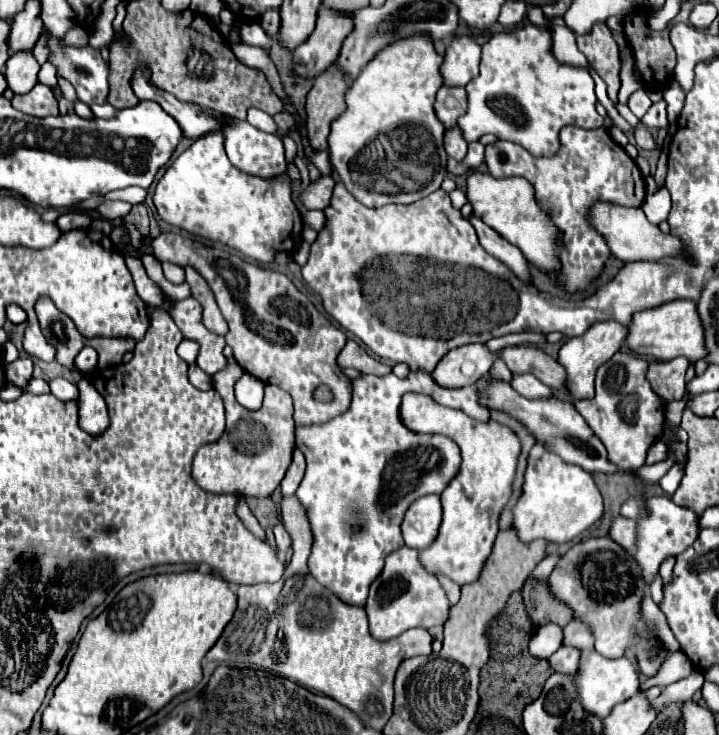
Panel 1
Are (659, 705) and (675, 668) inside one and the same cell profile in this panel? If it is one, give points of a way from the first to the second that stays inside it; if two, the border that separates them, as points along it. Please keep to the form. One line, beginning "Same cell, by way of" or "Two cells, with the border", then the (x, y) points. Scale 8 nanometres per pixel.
Two cells, with the border (661, 688), (665, 688), (670, 684), (674, 684), (674, 682), (679, 682), (684, 678), (688, 678), (692, 674), (692, 672), (695, 671), (695, 669)

